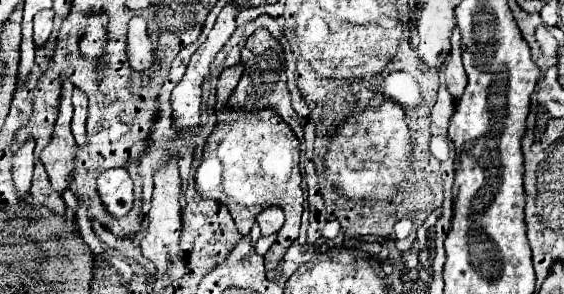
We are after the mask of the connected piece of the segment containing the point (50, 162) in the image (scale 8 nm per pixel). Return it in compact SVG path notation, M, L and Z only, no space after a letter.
M63 80L63 82L65 82L65 90L61 94L61 110L55 122L53 138L49 146L41 152L41 162L49 174L51 188L59 194L63 194L69 188L69 180L73 178L73 172L75 172L75 150L77 150L75 138L71 134L73 84L69 80Z

